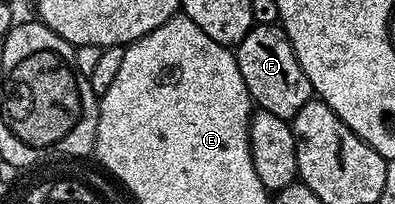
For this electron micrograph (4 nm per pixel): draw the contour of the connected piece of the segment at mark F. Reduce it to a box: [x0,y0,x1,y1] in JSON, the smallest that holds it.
[234,24,314,121]

